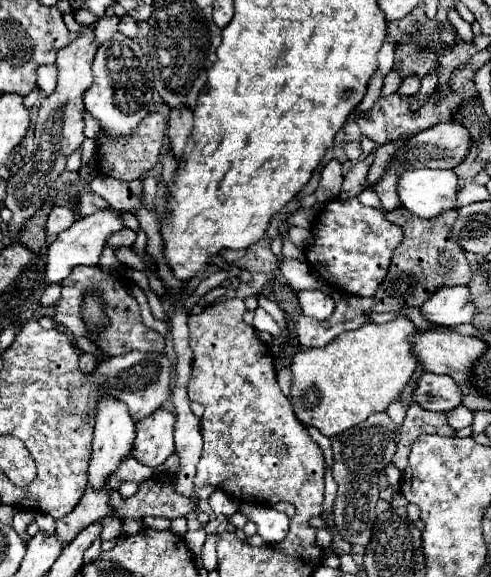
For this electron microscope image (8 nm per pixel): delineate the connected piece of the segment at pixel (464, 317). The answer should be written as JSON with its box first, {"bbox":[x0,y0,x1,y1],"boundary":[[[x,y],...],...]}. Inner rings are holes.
{"bbox":[421,286,475,326],"boundary":[[[443,286],[421,306],[421,314],[439,326],[471,324],[475,318],[471,292],[467,286]]]}

